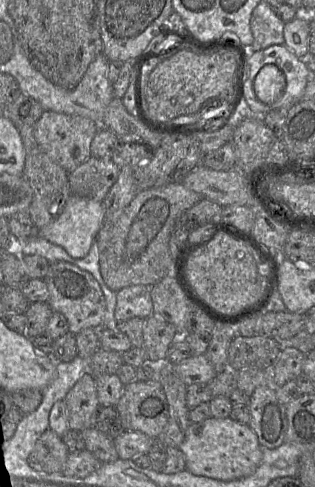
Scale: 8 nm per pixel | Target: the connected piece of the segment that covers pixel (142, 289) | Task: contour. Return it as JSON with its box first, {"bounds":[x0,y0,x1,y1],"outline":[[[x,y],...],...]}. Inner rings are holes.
{"bounds":[114,285,152,323],"outline":[[[131,285],[116,292],[114,318],[117,323],[134,317],[147,319],[152,314],[150,287]]]}

